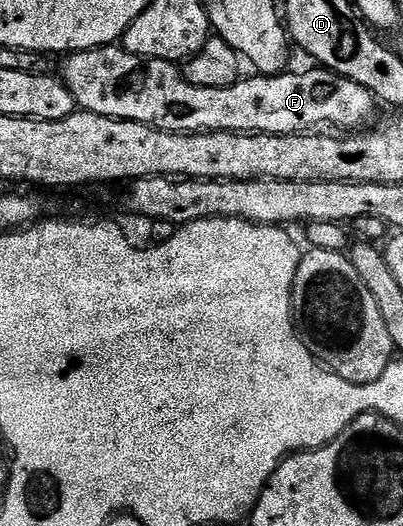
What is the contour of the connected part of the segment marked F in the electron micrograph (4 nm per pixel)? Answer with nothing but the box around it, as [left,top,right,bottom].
[59,45,378,135]

